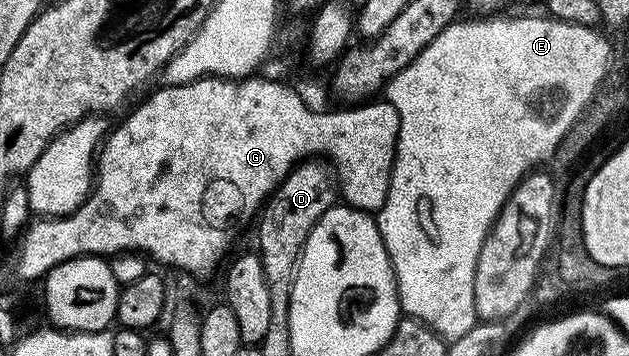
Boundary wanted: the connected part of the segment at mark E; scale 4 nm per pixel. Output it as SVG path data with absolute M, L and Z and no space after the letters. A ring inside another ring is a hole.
M473 16L470 22L458 20L452 22L447 29L439 32L419 56L394 76L387 84L387 100L399 112L399 136L397 137L397 155L391 172L391 188L387 188L387 200L383 208L376 211L377 230L383 236L383 244L387 248L387 256L393 265L393 275L397 281L397 298L401 301L401 309L408 317L417 318L423 324L441 335L446 340L452 340L470 332L479 322L475 308L475 292L479 275L477 265L483 262L481 249L483 240L487 240L493 221L501 214L505 201L511 196L513 189L525 179L526 174L536 171L540 162L545 162L556 155L565 138L565 133L572 128L577 117L589 107L590 100L600 88L601 81L610 73L609 42L592 26L580 26L577 23L561 22L557 18L501 18L505 16ZM548 90L558 90L561 93L561 103L554 114L540 114L533 101Z

